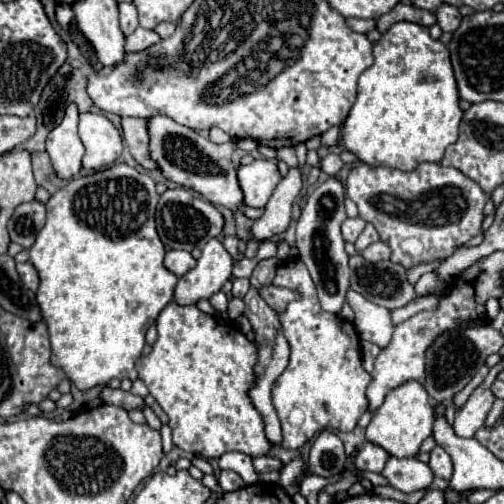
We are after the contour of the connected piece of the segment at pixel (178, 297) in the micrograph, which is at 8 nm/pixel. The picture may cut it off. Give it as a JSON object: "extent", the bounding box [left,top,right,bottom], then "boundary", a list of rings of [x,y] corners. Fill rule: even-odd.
{"extent":[175,239,233,305],"boundary":[[[211,239],[205,247],[197,265],[179,277],[175,287],[175,301],[179,305],[195,305],[201,299],[209,299],[221,291],[223,283],[231,277],[233,257],[225,251],[219,239]]]}

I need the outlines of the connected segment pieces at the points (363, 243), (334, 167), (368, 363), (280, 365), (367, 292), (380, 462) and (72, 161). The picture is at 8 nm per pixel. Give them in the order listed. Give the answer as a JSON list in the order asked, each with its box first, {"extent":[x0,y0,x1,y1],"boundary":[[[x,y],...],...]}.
[{"extent":[355,223,379,253],"boundary":[[[367,223],[367,227],[363,229],[363,233],[359,235],[359,239],[355,241],[357,253],[361,253],[367,245],[371,245],[371,243],[375,243],[375,241],[379,241],[379,233],[375,231],[375,227],[371,227],[371,223]]]},{"extent":[321,153,343,175],"boundary":[[[329,153],[329,155],[321,161],[321,169],[323,169],[327,175],[337,175],[337,173],[341,171],[341,167],[343,167],[343,161],[341,161],[341,157],[335,155],[335,153]]]},{"extent":[362,343,379,373],"boundary":[[[364,343],[362,346],[363,349],[363,367],[371,373],[373,371],[373,361],[375,361],[375,357],[379,355],[379,347],[375,347],[373,343]]]},{"extent":[243,257,289,445],"boundary":[[[277,257],[273,259],[265,259],[261,261],[253,275],[251,275],[251,289],[249,293],[243,297],[243,303],[245,303],[245,317],[249,319],[253,331],[255,331],[255,345],[257,345],[257,363],[253,367],[253,373],[255,373],[255,381],[253,381],[253,387],[249,391],[249,397],[251,397],[251,403],[253,407],[259,411],[259,415],[263,417],[263,423],[265,423],[265,435],[269,439],[269,443],[273,445],[281,445],[281,425],[279,425],[279,417],[277,417],[277,411],[273,407],[273,401],[271,401],[271,387],[275,383],[275,379],[285,371],[287,367],[287,361],[289,361],[289,343],[287,339],[283,337],[283,331],[279,327],[279,319],[277,319],[277,313],[261,299],[259,295],[259,287],[263,285],[271,285],[273,277],[275,277],[275,271],[277,267],[281,265],[281,261]]]},{"extent":[349,255,415,311],"boundary":[[[353,255],[349,257],[349,269],[351,289],[371,303],[393,311],[415,299],[415,289],[407,281],[407,271],[391,261],[369,263],[361,255]]]},{"extent":[355,443,389,473],"boundary":[[[365,443],[357,457],[355,457],[355,467],[359,471],[375,471],[375,473],[381,473],[385,463],[389,459],[389,453],[385,449],[381,449],[379,445],[373,445],[373,443]]]},{"extent":[47,105,83,179],"boundary":[[[69,105],[65,117],[47,137],[47,153],[59,179],[73,179],[81,173],[83,143],[77,135],[77,107]]]}]

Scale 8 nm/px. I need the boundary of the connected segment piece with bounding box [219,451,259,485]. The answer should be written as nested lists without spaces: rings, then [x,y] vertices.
[[[239,451],[225,453],[225,455],[219,459],[219,467],[221,467],[221,469],[231,469],[231,471],[239,473],[247,485],[255,483],[257,477],[259,477],[259,475],[255,473],[253,463],[251,463],[251,457],[249,457],[247,453],[239,453]]]

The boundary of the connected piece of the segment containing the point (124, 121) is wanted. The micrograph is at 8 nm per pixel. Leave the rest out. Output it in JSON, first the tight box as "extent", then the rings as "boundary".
{"extent":[121,117,157,169],"boundary":[[[121,117],[121,129],[123,129],[123,139],[135,161],[147,169],[157,169],[155,161],[147,155],[147,121]]]}

